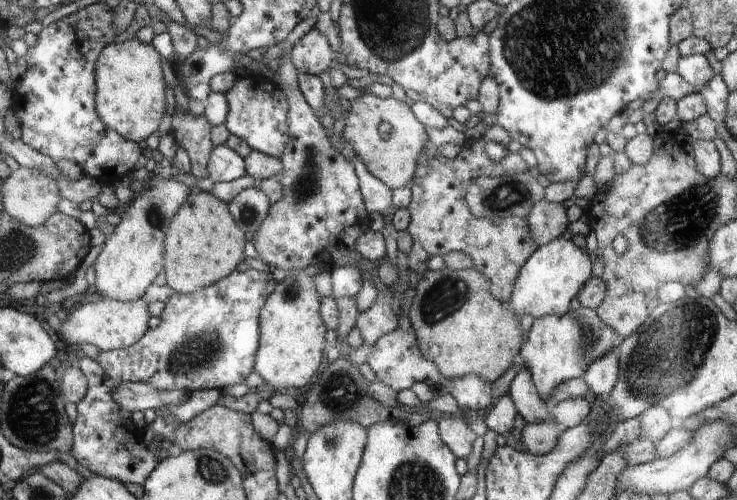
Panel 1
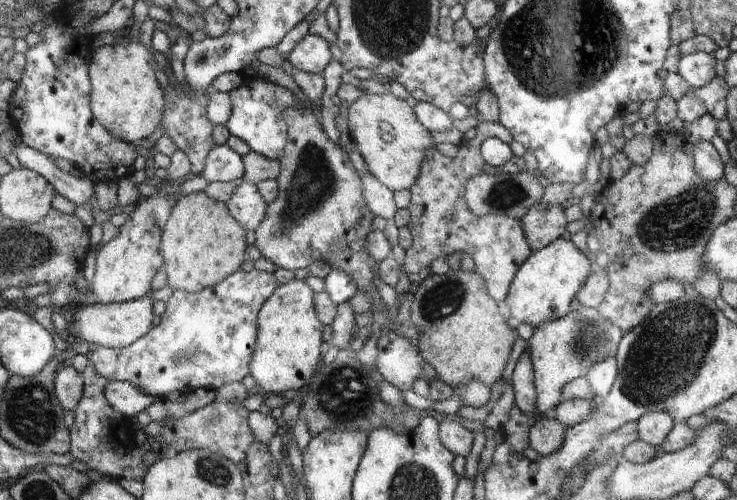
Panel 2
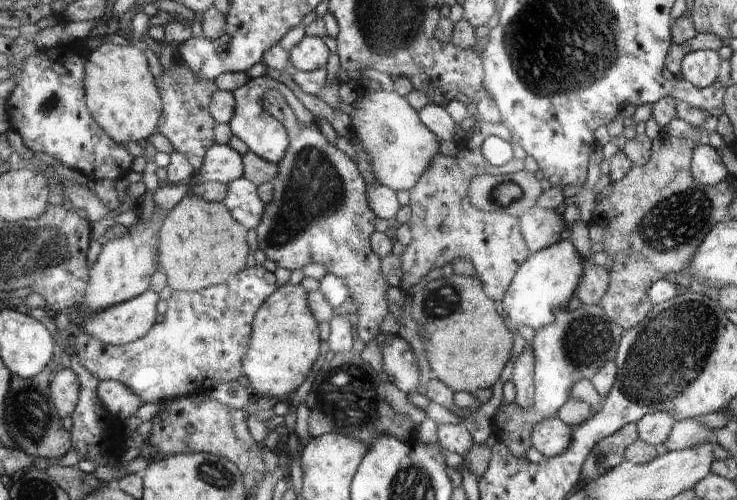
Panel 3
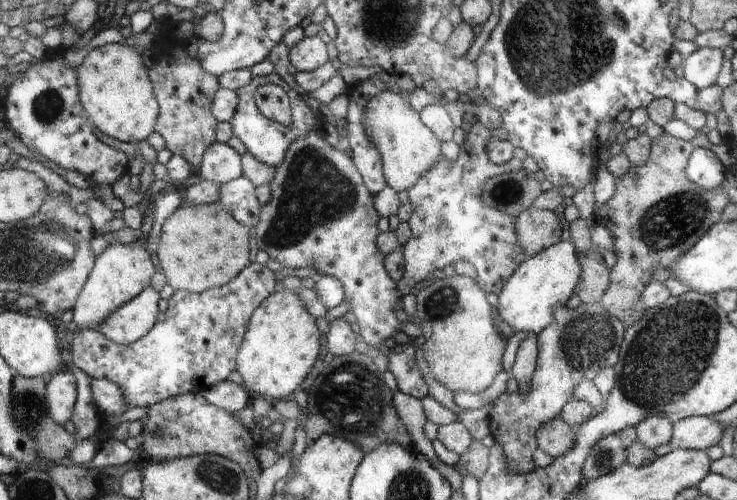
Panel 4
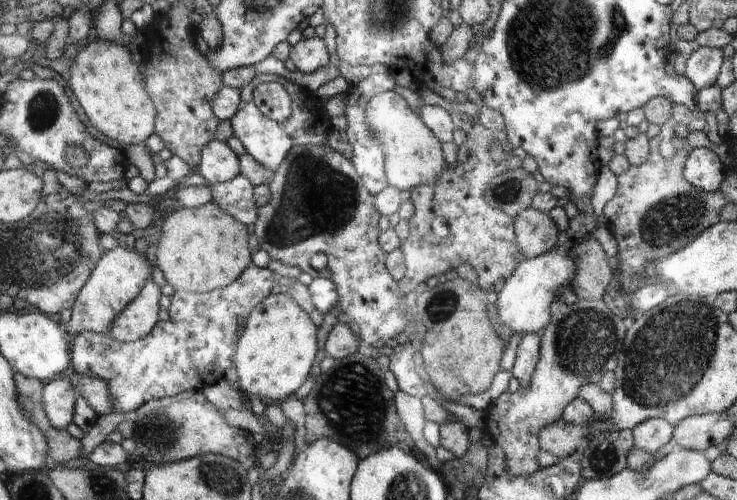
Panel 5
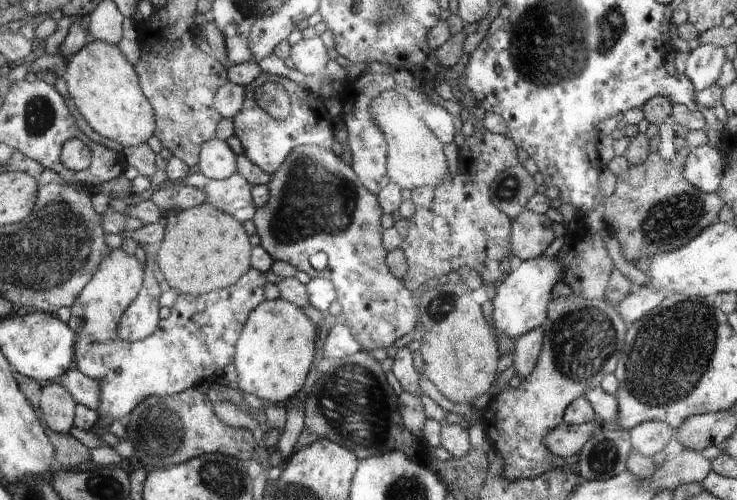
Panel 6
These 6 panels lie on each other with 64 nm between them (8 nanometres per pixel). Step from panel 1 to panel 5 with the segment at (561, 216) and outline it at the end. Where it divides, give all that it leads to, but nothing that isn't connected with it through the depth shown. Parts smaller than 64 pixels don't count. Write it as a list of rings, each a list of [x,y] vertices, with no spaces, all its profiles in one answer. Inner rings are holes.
[[[528,207],[514,220],[516,242],[525,259],[544,254],[554,247],[558,228],[548,212]]]

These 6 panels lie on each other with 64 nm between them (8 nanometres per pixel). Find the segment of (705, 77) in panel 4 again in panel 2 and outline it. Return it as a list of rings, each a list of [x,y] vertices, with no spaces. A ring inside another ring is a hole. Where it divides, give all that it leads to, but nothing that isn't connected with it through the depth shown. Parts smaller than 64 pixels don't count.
[[[706,52],[688,54],[680,58],[677,72],[691,87],[700,88],[717,76],[714,69],[716,62],[714,55]]]

